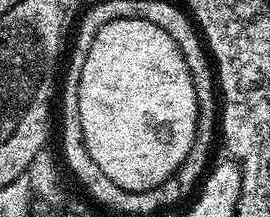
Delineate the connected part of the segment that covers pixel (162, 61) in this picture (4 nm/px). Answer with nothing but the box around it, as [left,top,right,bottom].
[79,19,199,193]

